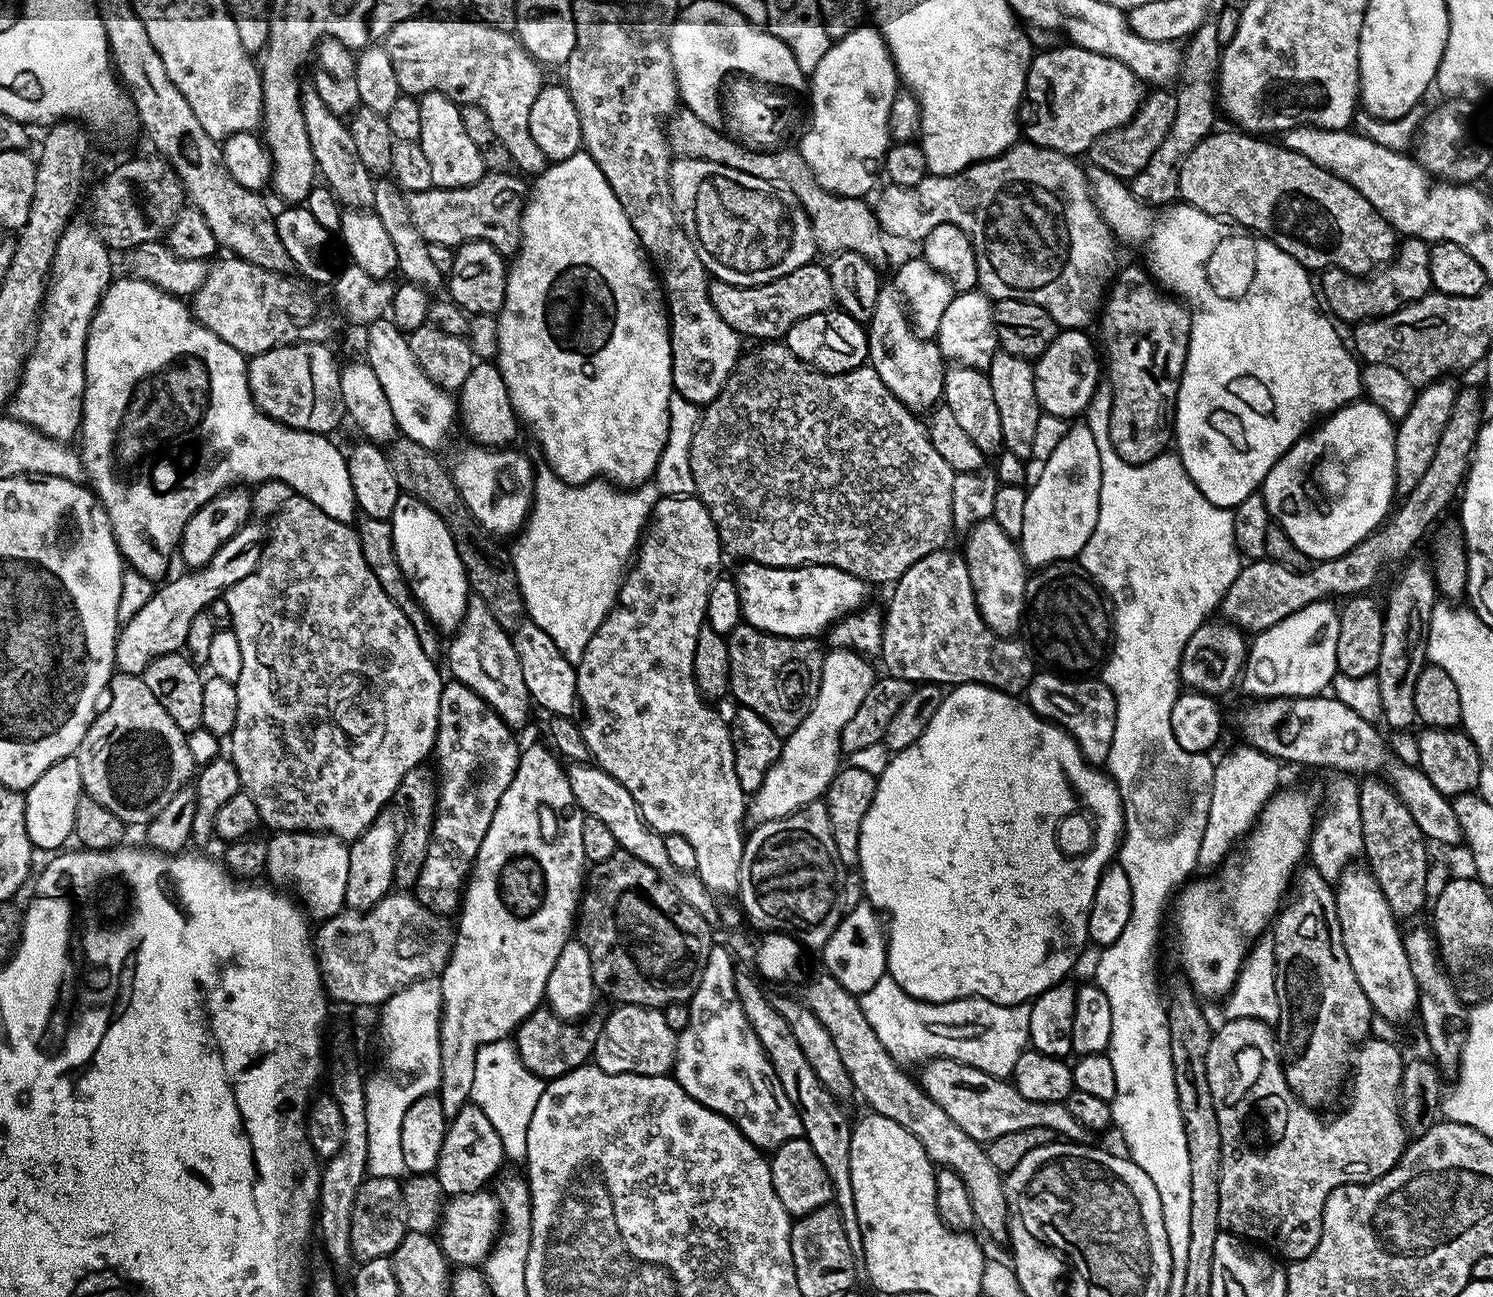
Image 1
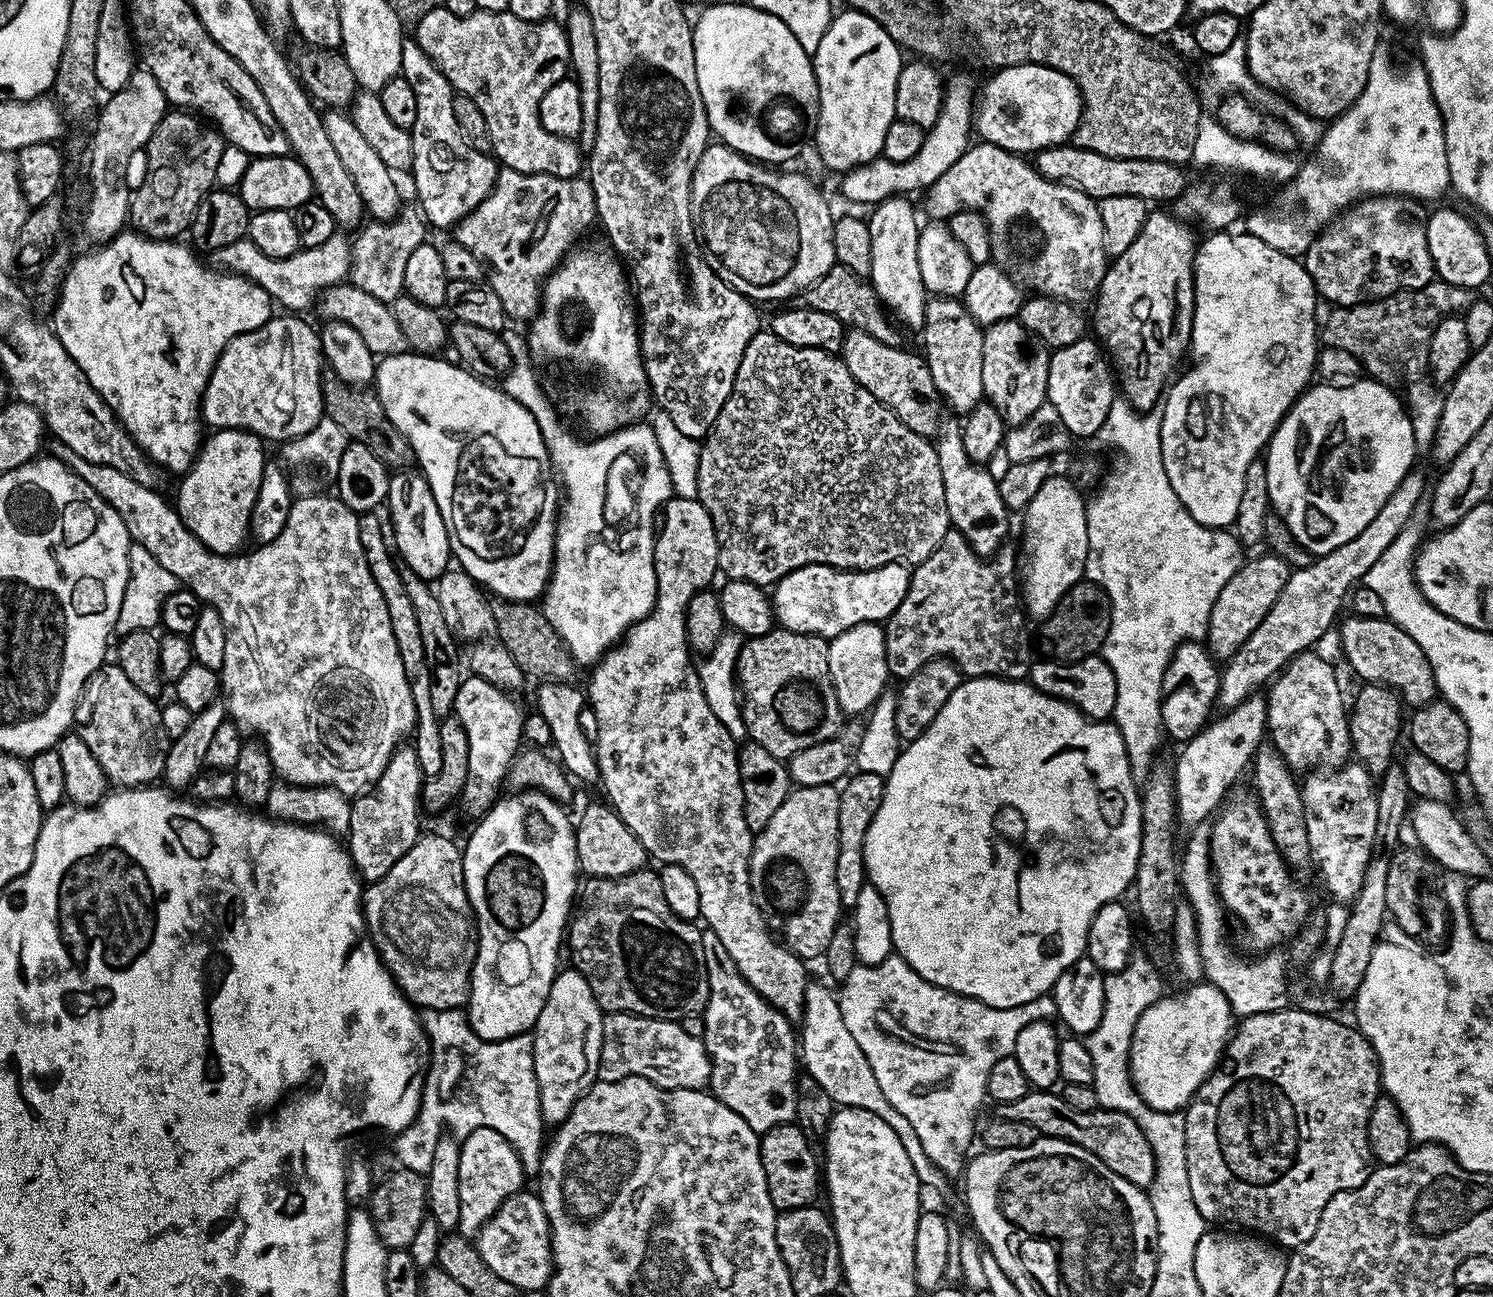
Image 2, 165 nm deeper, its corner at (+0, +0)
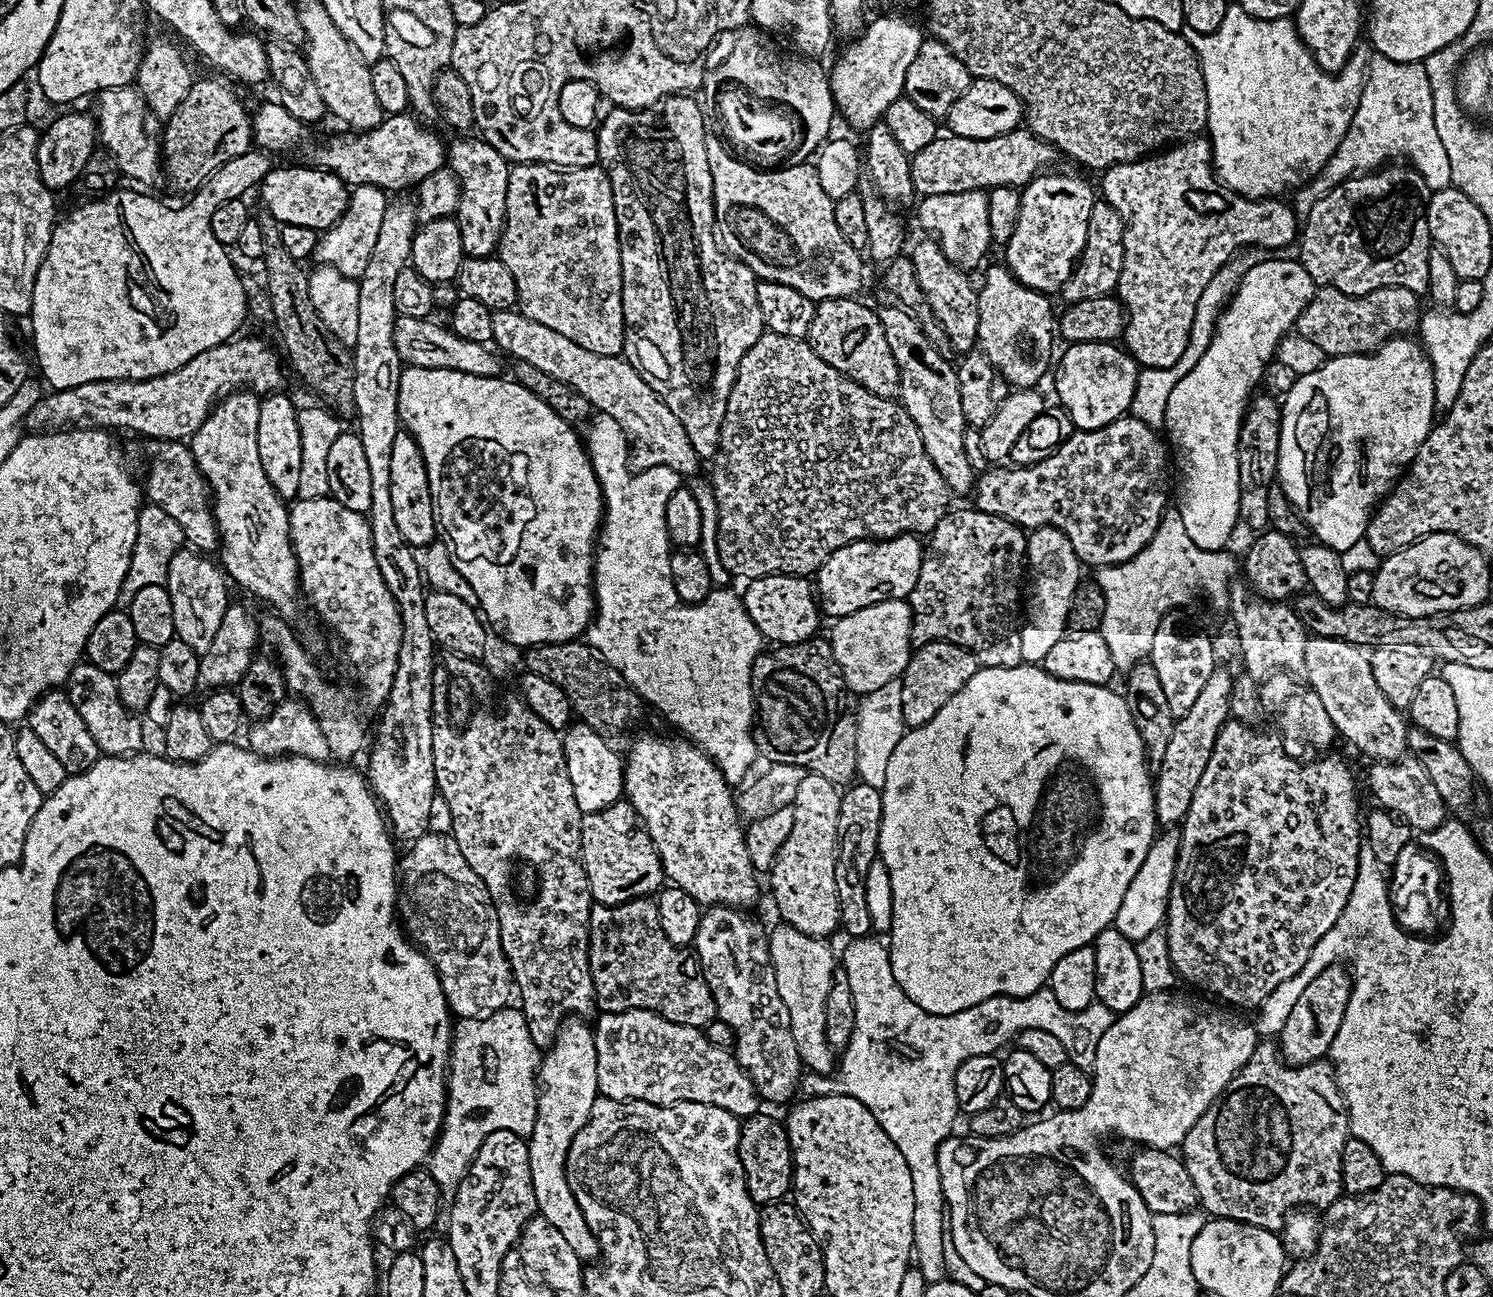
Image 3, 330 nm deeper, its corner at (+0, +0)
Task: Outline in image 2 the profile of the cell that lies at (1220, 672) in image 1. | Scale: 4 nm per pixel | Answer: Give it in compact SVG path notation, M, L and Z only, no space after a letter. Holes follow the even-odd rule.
M1275 554L1267 555L1257 560L1245 559L1234 578L1222 586L1222 594L1218 594L1210 610L1206 647L1217 661L1227 662L1240 649L1242 642L1246 642L1246 638L1258 630L1258 622L1270 614L1270 606L1278 602L1278 594L1282 594L1286 586L1290 575L1288 563Z

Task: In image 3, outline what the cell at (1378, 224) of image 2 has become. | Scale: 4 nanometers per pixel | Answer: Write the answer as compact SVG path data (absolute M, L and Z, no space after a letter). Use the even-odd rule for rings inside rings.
M1394 166L1342 181L1317 202L1303 221L1298 259L1317 285L1337 288L1347 296L1364 296L1379 288L1405 288L1417 294L1427 293L1428 254L1434 245L1432 235L1428 233L1424 180L1411 166L1390 167Z

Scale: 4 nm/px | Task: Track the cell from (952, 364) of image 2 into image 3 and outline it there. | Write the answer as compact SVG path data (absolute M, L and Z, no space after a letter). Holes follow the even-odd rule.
M924 238L910 252L918 286L924 291L927 311L940 323L946 339L952 343L956 354L973 351L978 344L978 298L977 289L968 281L969 273L963 268L954 266L950 258L940 249L935 239Z

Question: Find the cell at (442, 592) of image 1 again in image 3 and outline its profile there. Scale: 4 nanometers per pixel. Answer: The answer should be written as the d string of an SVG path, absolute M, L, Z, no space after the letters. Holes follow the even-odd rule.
M404 430L396 435L394 448L390 450L390 502L393 503L394 520L398 530L409 546L420 550L437 539L438 521L432 503L426 462L416 439Z

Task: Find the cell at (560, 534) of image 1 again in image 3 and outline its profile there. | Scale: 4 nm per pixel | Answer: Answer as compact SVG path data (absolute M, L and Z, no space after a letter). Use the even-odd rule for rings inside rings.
M596 414L591 417L587 428L586 451L588 461L592 464L594 474L600 483L600 490L604 497L604 510L598 533L598 543L594 548L594 615L592 623L586 629L586 643L605 664L620 672L621 678L641 701L649 700L676 727L673 729L679 730L692 743L697 744L719 766L722 774L728 779L729 785L736 786L736 783L751 770L752 763L758 760L758 749L754 739L754 701L752 699L752 667L762 651L762 637L758 626L754 626L750 614L746 614L743 599L737 593L735 596L734 593L727 592L729 589L724 586L717 587L705 600L697 604L684 604L680 601L674 590L674 582L670 578L670 566L668 565L670 541L666 530L666 502L670 502L668 492L674 494L672 484L681 487L682 477L680 473L657 464L645 467L645 472L636 472L632 476L631 470L628 469L630 441L628 435L622 430L622 426L618 422L614 422L614 418Z

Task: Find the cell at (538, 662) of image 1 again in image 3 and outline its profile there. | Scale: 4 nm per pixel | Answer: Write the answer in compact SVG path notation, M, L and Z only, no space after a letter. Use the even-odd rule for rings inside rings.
M572 722L563 733L562 743L570 786L574 786L574 802L578 802L582 814L602 810L624 796L624 762L621 753L616 753L605 737L599 736L590 726Z

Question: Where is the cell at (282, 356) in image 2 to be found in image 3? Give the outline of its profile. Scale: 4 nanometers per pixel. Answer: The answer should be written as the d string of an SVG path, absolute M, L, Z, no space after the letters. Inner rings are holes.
M243 336L190 358L190 362L177 372L145 380L95 380L89 384L49 391L41 395L40 401L28 411L27 431L39 434L69 428L129 428L140 436L149 436L147 439L152 442L187 441L196 433L198 426L206 422L225 394L237 390L272 394L283 382L284 376L280 373L275 354L258 337Z

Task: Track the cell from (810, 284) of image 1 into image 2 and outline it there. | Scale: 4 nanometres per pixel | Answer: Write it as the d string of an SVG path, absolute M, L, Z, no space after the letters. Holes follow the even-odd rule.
M833 266L818 282L814 282L809 288L804 289L802 299L804 299L802 300L803 307L822 310L822 314L830 314L834 318L838 318L841 324L849 329L870 334L874 338L878 338L878 342L886 342L886 346L899 348L905 343L903 341L905 333L897 327L893 317L881 304L871 283L848 268Z

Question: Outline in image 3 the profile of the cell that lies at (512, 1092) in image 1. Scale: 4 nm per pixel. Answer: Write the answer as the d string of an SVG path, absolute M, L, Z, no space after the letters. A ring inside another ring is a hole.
M509 1006L489 1016L455 1021L452 1051L448 1054L444 1124L426 1161L426 1170L438 1182L445 1205L454 1202L456 1187L482 1142L494 1130L510 1130L525 1138L531 1136L536 1121L537 1091L538 1049L519 1007Z

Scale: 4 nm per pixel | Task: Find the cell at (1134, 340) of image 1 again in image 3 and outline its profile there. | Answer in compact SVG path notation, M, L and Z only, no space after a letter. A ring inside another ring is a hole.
M1203 135L1194 136L1191 140L1183 140L1179 144L1169 147L1167 150L1161 151L1159 154L1153 154L1143 160L1131 160L1128 164L1113 164L1111 168L1103 173L1103 176L1104 192L1102 192L1102 198L1109 206L1116 209L1116 213L1119 214L1124 223L1124 269L1120 275L1120 283L1118 285L1118 299L1124 305L1126 313L1122 344L1126 349L1127 355L1131 356L1137 365L1144 368L1169 368L1170 366L1174 366L1174 362L1178 362L1178 358L1182 358L1182 350L1186 350L1186 342L1190 338L1190 326L1194 322L1194 310L1198 306L1198 298L1202 298L1202 290L1206 290L1206 282L1210 282L1210 278L1214 278L1214 274L1218 274L1220 267L1232 257L1230 250L1234 250L1232 249L1234 240L1241 241L1238 242L1240 249L1248 246L1248 238L1250 238L1250 246L1265 250L1280 250L1280 242L1287 242L1287 244L1291 245L1298 236L1298 216L1293 210L1286 210L1286 202L1280 198L1274 198L1274 206L1266 206L1266 208L1261 206L1261 208L1258 208L1258 210L1264 210L1264 212L1266 210L1272 212L1274 218L1272 218L1272 222L1266 222L1266 226L1250 224L1250 230L1254 230L1254 232L1244 232L1244 224L1240 224L1240 218L1244 216L1242 210L1246 210L1244 203L1248 200L1247 196L1236 195L1236 210L1234 210L1236 214L1226 214L1226 204L1224 204L1224 214L1214 214L1214 216L1208 216L1204 220L1200 218L1200 226L1198 226L1198 216L1192 214L1194 212L1192 210L1192 202L1194 202L1194 198L1200 198L1200 206L1202 206L1202 202L1208 200L1210 186L1218 179L1212 166L1212 141ZM1258 228L1264 230L1264 232L1256 232ZM1276 230L1282 230L1282 234L1280 234L1282 238L1276 238Z

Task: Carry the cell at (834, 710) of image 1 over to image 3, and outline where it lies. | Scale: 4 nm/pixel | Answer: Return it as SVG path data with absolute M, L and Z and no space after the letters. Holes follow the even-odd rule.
M883 600L874 606L866 606L849 616L839 617L835 621L830 635L832 656L840 673L844 676L845 685L849 693L867 694L878 690L878 686L886 686L886 682L897 679L908 664L912 642L912 610L905 601Z

